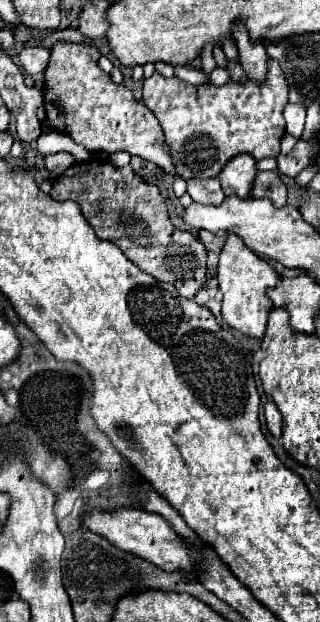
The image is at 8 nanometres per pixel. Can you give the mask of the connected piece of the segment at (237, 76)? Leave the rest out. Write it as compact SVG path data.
M227 60L226 69L230 73L231 78L234 82L245 83L247 81L247 75L238 62Z

